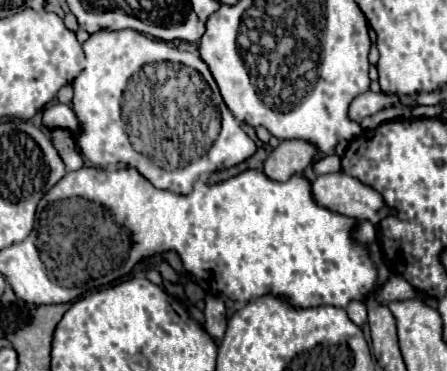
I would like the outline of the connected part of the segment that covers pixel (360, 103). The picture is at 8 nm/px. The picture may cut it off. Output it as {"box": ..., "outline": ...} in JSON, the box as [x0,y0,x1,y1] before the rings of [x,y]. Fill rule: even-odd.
{"box":[348,92,398,122],"outline":[[[364,92],[364,94],[356,96],[356,98],[350,102],[348,116],[350,116],[354,122],[362,122],[362,118],[366,118],[366,116],[370,116],[370,114],[376,114],[378,110],[384,110],[384,108],[396,104],[396,102],[398,102],[398,96]]]}

